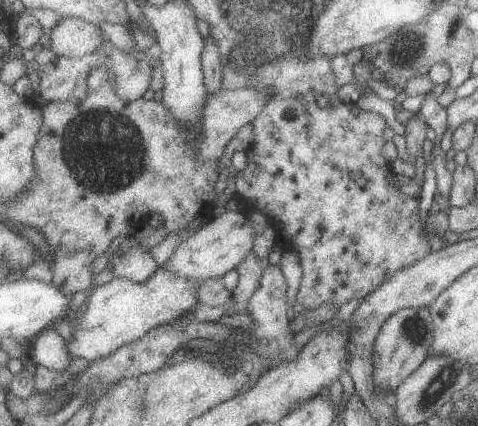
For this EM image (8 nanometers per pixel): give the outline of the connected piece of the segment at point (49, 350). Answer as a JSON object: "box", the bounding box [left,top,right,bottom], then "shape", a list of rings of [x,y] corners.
{"box":[31,327,76,373],"shape":[[[55,327],[41,333],[34,343],[34,350],[31,355],[32,360],[37,365],[47,367],[52,371],[62,373],[76,359],[70,353],[68,343],[64,340],[64,337],[56,333]]]}

